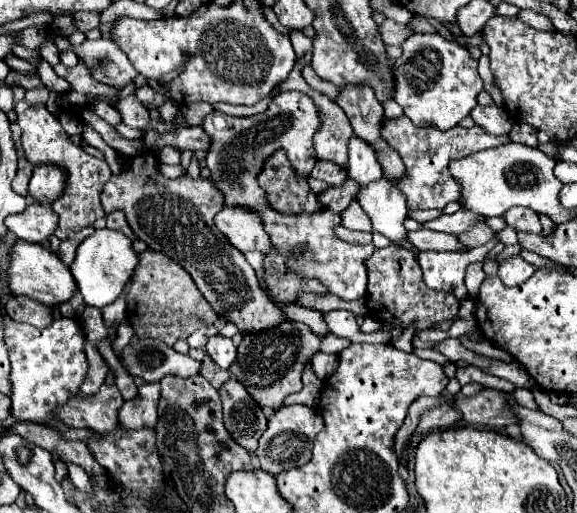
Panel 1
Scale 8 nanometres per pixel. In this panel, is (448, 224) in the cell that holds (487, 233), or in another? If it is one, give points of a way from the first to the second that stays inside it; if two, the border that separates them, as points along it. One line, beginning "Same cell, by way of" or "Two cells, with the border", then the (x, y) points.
Two cells, with the border (457, 236), (465, 232), (466, 229), (469, 229), (470, 225), (475, 225), (478, 221), (485, 221)

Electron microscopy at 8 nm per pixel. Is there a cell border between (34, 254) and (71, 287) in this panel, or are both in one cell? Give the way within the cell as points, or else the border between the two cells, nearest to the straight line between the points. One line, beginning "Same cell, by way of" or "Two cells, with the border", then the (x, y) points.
Same cell, by way of (47, 278)

